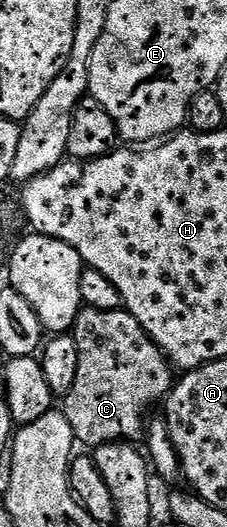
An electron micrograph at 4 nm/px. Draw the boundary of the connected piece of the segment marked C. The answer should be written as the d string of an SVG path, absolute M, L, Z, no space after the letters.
M83 308L78 313L78 319L74 321L72 337L76 340L76 352L80 356L80 361L76 364L76 380L72 383L72 388L69 392L65 394L63 402L66 403L64 403L63 406L61 403L60 410L61 413L65 414L68 424L72 424L72 432L74 433L75 439L77 439L81 445L83 442L87 448L103 446L109 442L137 443L139 439L145 435L148 429L148 417L146 418L146 413L149 412L150 406L156 405L157 402L159 405L159 403L165 399L166 395L170 393L170 389L175 384L176 374L172 369L170 359L163 354L161 348L159 348L159 346L157 346L157 344L148 336L148 332L144 332L144 328L140 328L140 320L136 320L136 316L132 316L124 308L116 310L92 310L89 308Z

